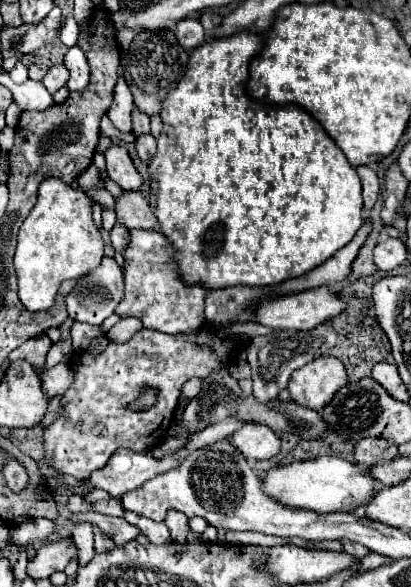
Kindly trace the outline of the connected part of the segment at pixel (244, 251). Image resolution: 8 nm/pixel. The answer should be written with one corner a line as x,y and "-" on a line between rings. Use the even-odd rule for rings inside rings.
240,30
230,38
214,38
206,40
198,46
188,60
180,90
168,94
162,102
160,118
164,122
164,132
158,138
158,152
154,160
148,164
148,172
154,180
158,180
158,202
154,214
160,222
160,232
172,242
176,250
176,262
180,266
180,274
186,282
204,282
208,288
228,288
228,286
268,286
280,284
290,278
298,278
312,268
320,266
328,258
332,258
340,248
344,248
364,224
362,220
362,186
356,168
344,158
344,152
332,142
326,130
316,122
306,110
296,104
288,106
270,106
256,102
248,94
248,78
250,78
250,62
260,54
260,46
264,46
264,38
260,34
250,34
248,30

